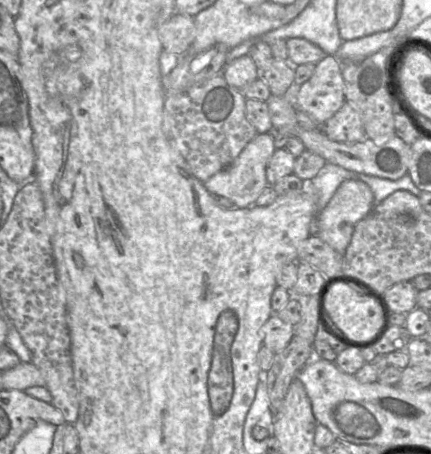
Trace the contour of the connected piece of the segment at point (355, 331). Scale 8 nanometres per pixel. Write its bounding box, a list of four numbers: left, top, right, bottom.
[325,282,384,340]

